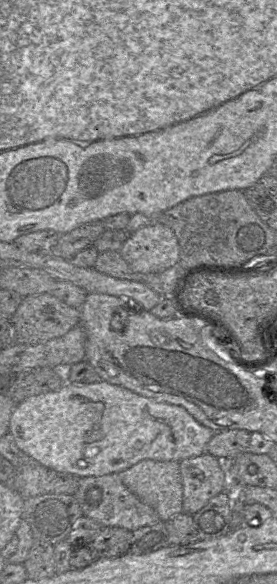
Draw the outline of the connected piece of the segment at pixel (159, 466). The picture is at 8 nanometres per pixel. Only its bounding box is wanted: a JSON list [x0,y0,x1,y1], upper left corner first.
[118,460,183,521]

